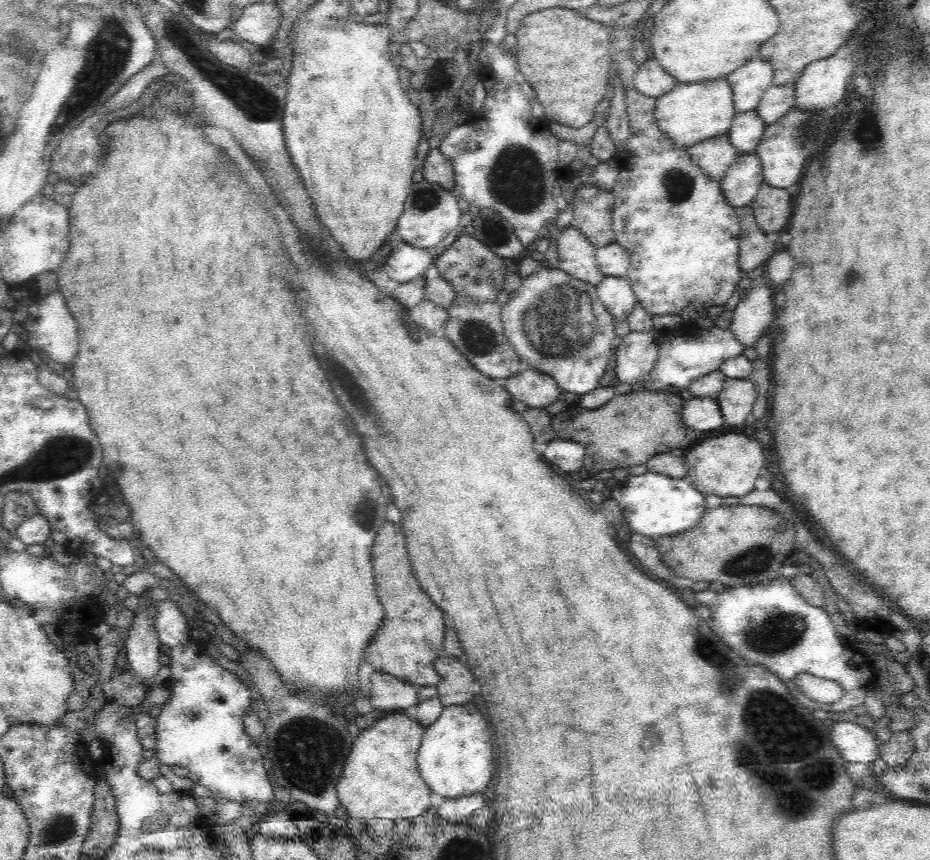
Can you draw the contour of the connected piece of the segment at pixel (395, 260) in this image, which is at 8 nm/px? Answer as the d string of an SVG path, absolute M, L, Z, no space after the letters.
M402 241L386 256L382 268L390 280L400 283L412 282L412 280L424 278L428 266L433 262L431 250Z

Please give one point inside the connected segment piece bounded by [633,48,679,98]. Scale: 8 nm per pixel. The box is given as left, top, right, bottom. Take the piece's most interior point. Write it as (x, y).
(651, 79)

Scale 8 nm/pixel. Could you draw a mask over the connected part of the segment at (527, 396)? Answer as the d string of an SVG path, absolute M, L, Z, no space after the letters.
M534 369L524 370L508 377L504 382L508 393L513 399L522 401L530 408L552 408L552 404L559 404L561 389L548 374Z

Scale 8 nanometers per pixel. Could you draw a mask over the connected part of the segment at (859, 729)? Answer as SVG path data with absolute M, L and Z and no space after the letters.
M854 722L834 724L830 740L846 762L872 762L879 756L878 740L872 731Z

